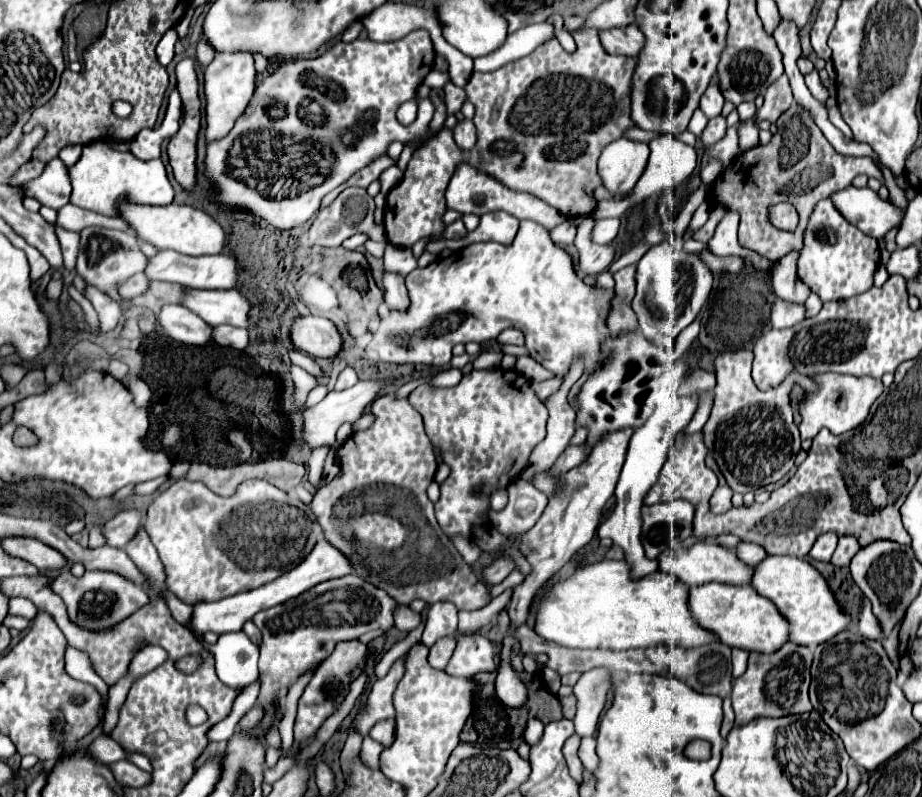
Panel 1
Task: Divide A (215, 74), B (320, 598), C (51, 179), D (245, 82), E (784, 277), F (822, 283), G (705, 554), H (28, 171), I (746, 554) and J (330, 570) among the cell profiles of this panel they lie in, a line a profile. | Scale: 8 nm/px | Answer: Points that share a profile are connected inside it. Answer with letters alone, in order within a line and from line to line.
A D
B
C
E
F
G
H
I
J

